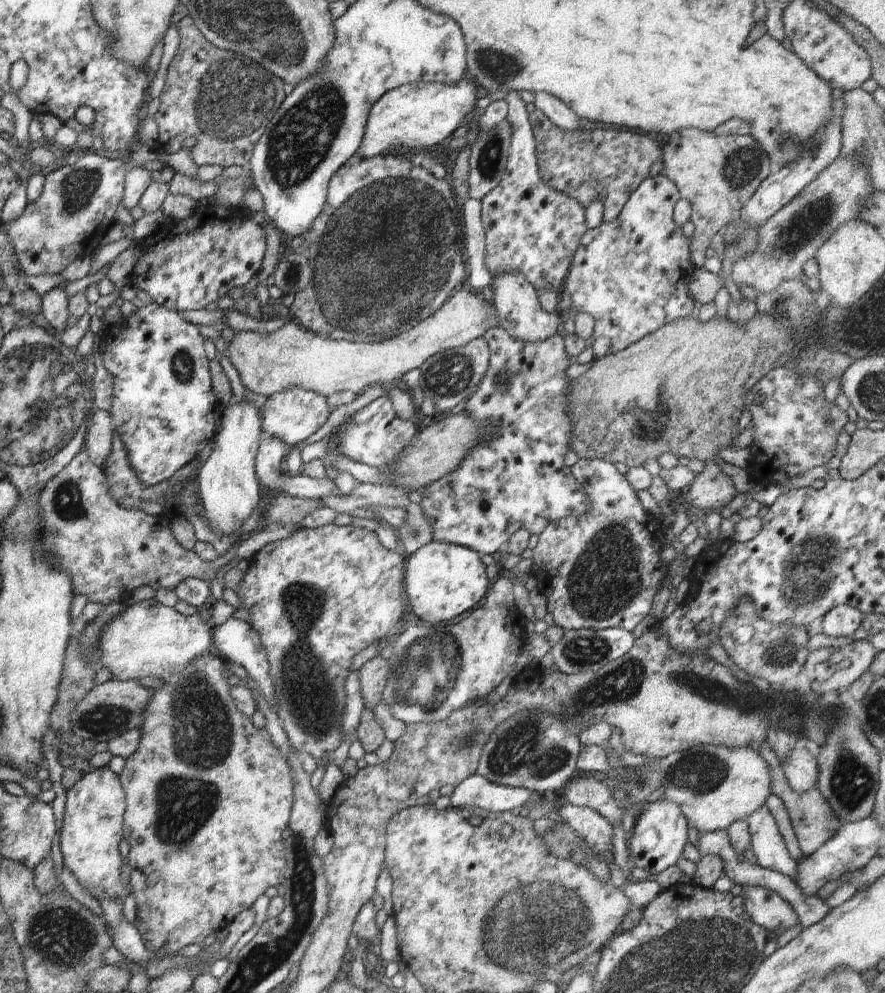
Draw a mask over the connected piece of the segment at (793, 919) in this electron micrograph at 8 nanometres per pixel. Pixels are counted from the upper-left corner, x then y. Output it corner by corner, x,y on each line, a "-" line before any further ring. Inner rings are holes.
754,885
741,886
743,905
756,924
780,934
800,923
795,910
773,890

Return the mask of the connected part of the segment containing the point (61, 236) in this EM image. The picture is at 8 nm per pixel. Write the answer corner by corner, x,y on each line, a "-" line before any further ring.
104,152
86,154
73,165
60,162
47,171
40,198
28,203
20,218
2,226
7,230
19,268
25,277
62,272
75,258
91,257
98,252
100,241
115,220
116,208
123,200
126,173
122,160

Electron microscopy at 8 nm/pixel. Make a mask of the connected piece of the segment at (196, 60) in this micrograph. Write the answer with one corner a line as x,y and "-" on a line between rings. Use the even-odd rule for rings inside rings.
186,15
176,24
180,36
180,44
176,54
169,63
164,87
159,94
160,106
154,118
159,137
154,147
160,153
158,160
168,166
166,156
178,152
184,146
184,140
194,138
196,144
190,150
190,158
200,167
202,164
218,164
227,166
248,166
252,158
254,145
273,119
284,100
284,84
274,74
268,74
260,64
240,53
219,49
198,30
190,15

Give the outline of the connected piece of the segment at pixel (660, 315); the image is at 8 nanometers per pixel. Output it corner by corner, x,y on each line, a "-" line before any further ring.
656,175
652,178
644,179
640,186
636,190
632,191
627,203
624,204
620,214
608,223
602,223
593,229
588,229
580,239
578,248
574,251
568,274
566,275
566,282
564,282
564,290
570,294
570,298
578,313
588,313
595,318
595,329
593,356
595,359
602,358
604,355
614,354
618,351
628,348
631,344
638,342
646,335
652,334
655,330
663,327
665,324
674,322
679,318
689,317
691,314
695,314
693,298
690,298
688,294
687,284
689,283
690,276
694,273
694,268
690,264
691,258
689,251
689,239
686,239
682,234
682,229
674,222
673,212
675,204
680,200
679,190
677,186
669,178
664,175

